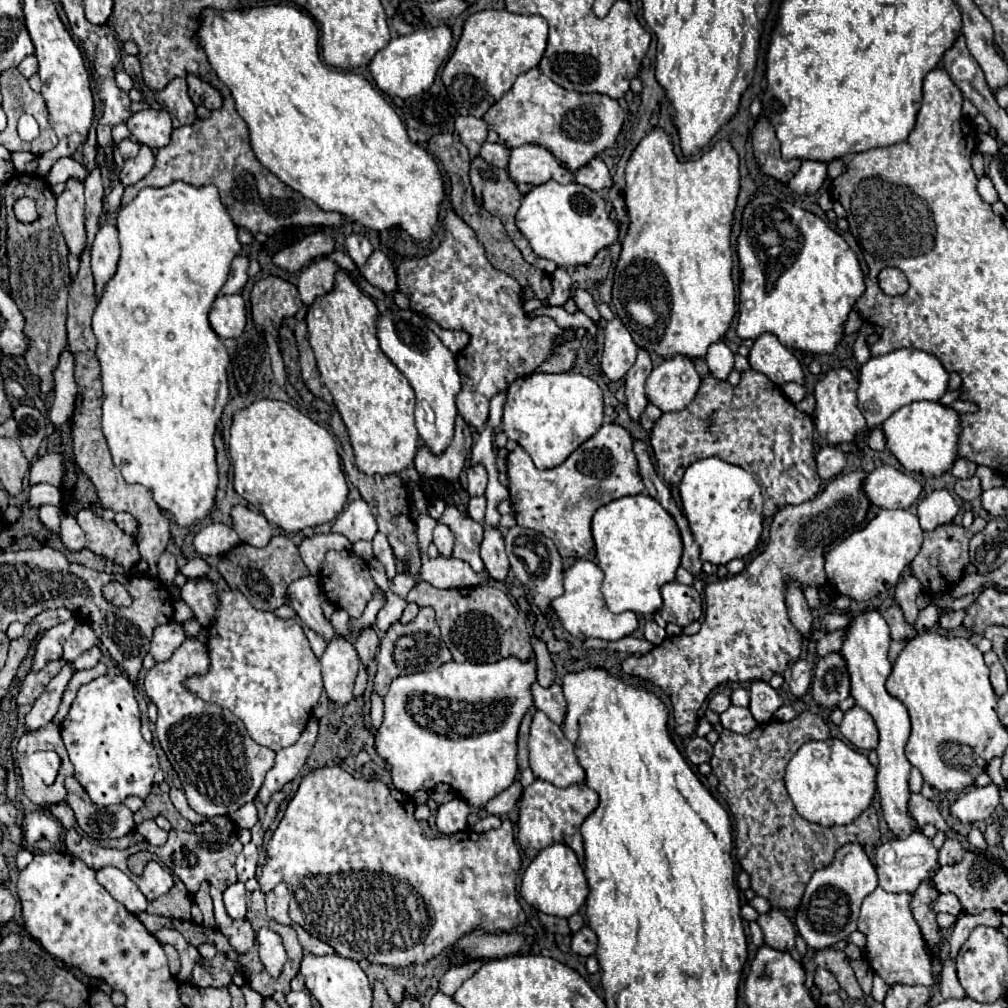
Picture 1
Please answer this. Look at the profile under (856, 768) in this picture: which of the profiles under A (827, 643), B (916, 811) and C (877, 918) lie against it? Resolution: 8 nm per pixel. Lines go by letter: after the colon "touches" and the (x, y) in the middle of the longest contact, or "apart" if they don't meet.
A: apart
B: apart
C: apart

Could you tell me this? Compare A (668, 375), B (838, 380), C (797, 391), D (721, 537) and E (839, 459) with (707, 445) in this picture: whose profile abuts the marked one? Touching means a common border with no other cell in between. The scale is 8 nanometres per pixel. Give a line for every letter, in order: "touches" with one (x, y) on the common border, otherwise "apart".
A: touches (688, 404)
B: touches (813, 423)
C: touches (787, 396)
D: touches (737, 466)
E: touches (817, 469)

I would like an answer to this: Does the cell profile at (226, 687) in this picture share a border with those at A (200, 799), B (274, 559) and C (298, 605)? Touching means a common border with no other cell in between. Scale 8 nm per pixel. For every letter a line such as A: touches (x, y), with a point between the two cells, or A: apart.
A: touches (222, 706)
B: touches (249, 601)
C: touches (300, 622)

